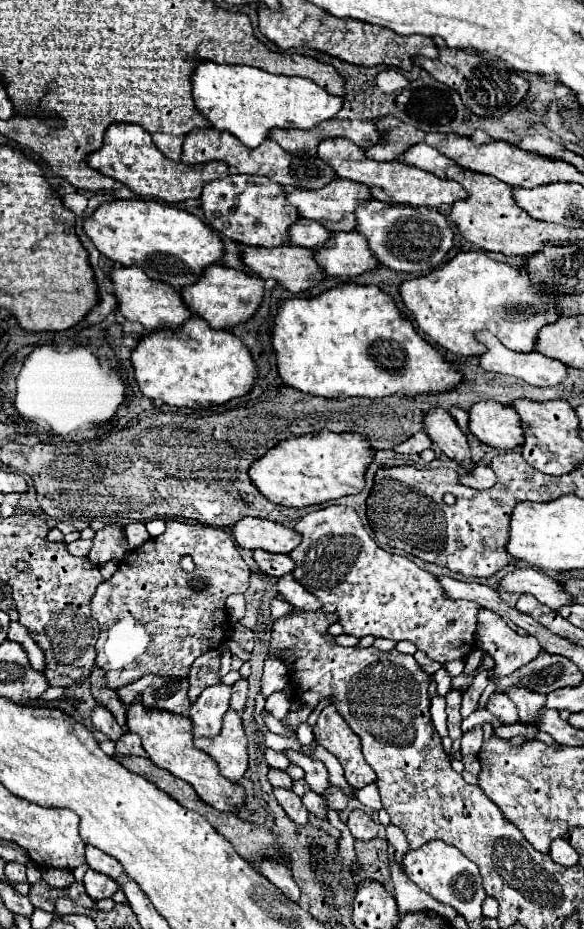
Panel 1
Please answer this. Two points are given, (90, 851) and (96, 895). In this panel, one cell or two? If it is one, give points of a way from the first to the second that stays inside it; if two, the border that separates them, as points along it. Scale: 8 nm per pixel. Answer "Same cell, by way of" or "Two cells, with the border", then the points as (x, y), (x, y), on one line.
Two cells, with the border (90, 868), (94, 869), (95, 871), (98, 871), (99, 873), (108, 875), (111, 879), (117, 880)

